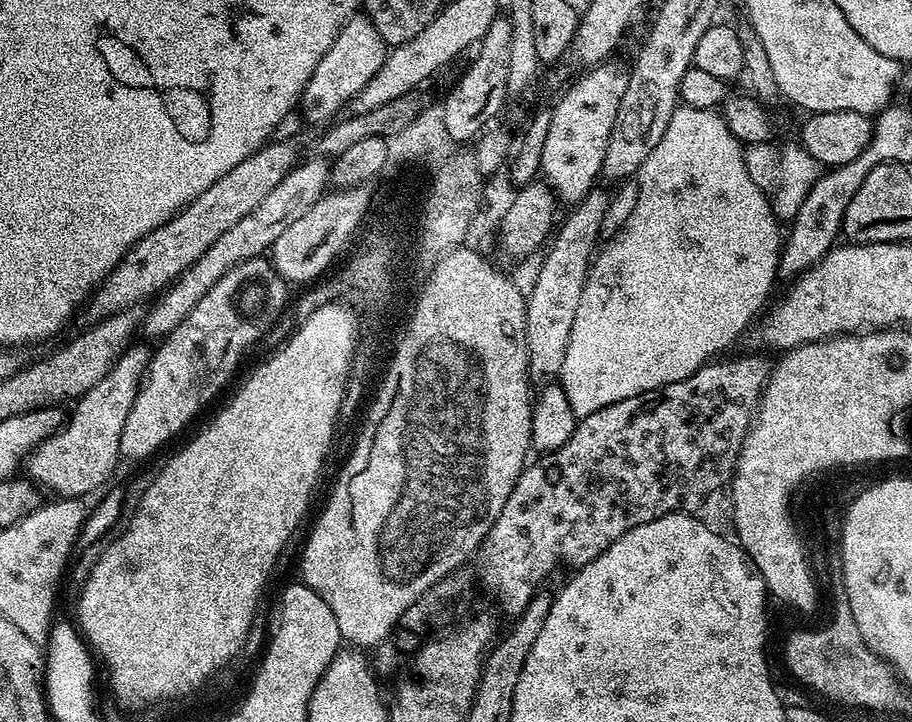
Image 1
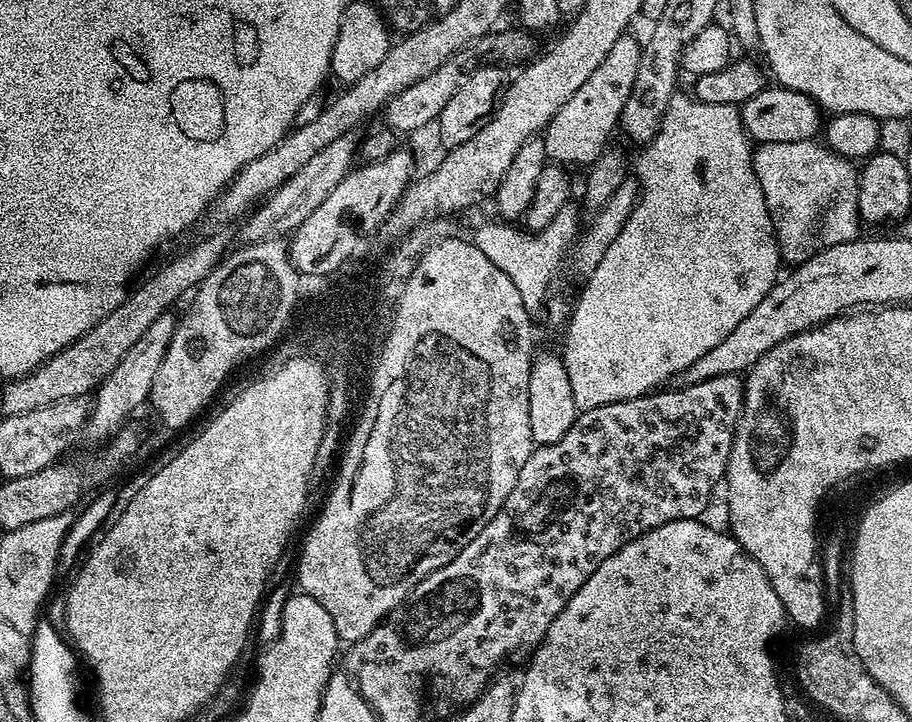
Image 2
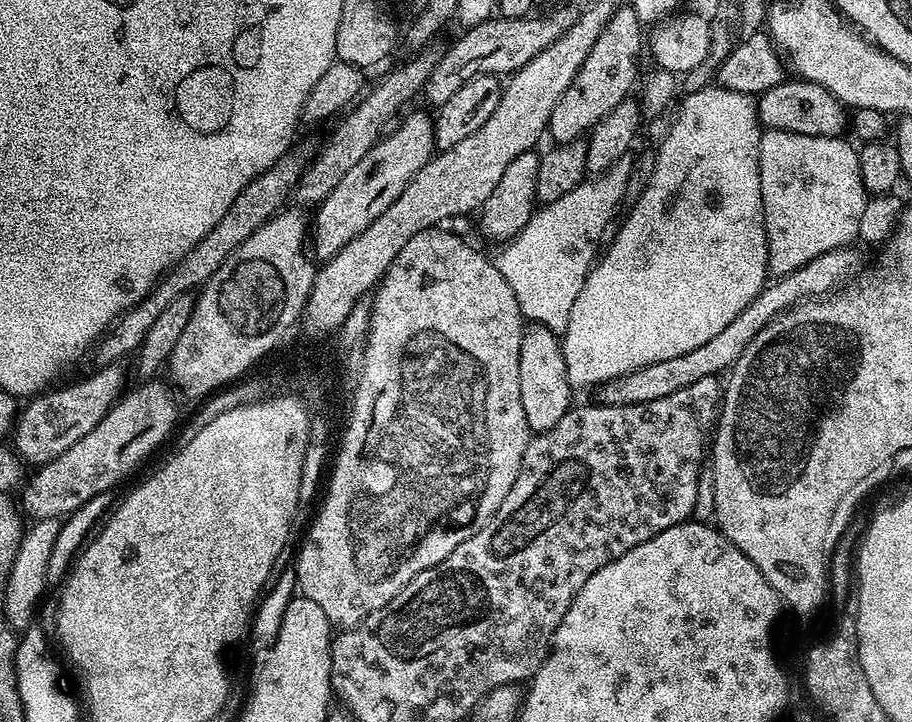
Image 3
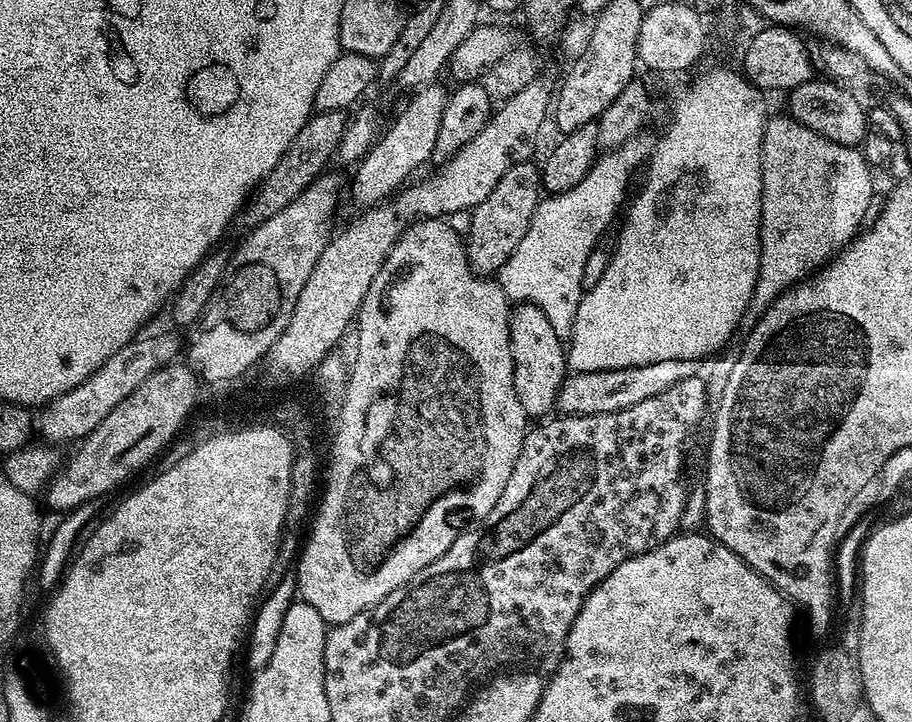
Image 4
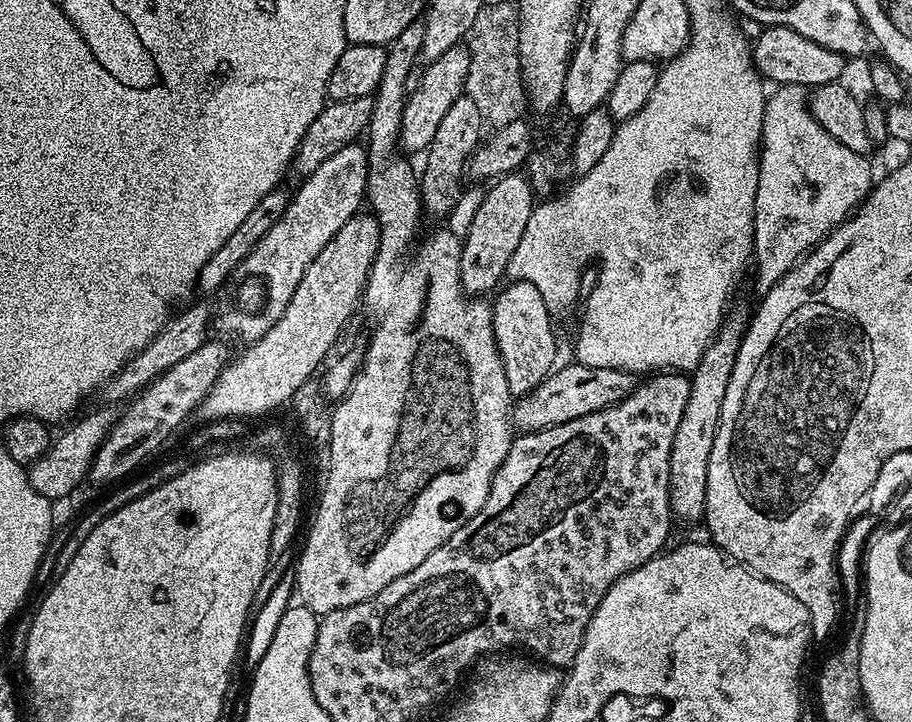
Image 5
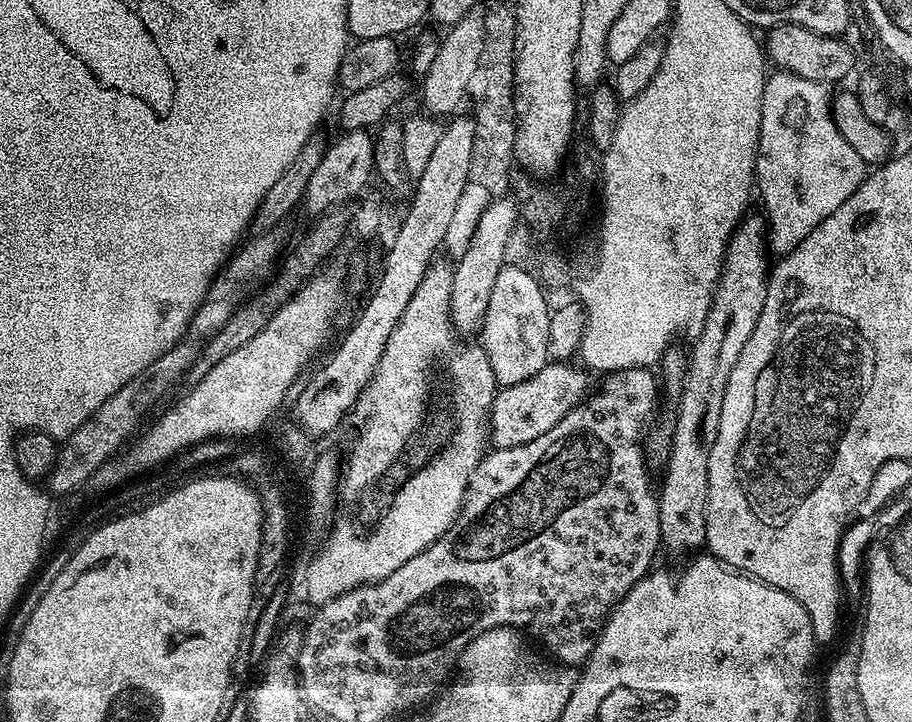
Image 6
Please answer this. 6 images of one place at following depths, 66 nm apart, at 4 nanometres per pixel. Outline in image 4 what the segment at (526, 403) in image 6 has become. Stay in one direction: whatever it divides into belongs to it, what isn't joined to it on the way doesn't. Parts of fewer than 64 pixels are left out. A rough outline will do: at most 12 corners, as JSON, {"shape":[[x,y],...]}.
{"shape":[[694,360],[572,372],[556,396],[565,416],[626,410],[682,378]]}

